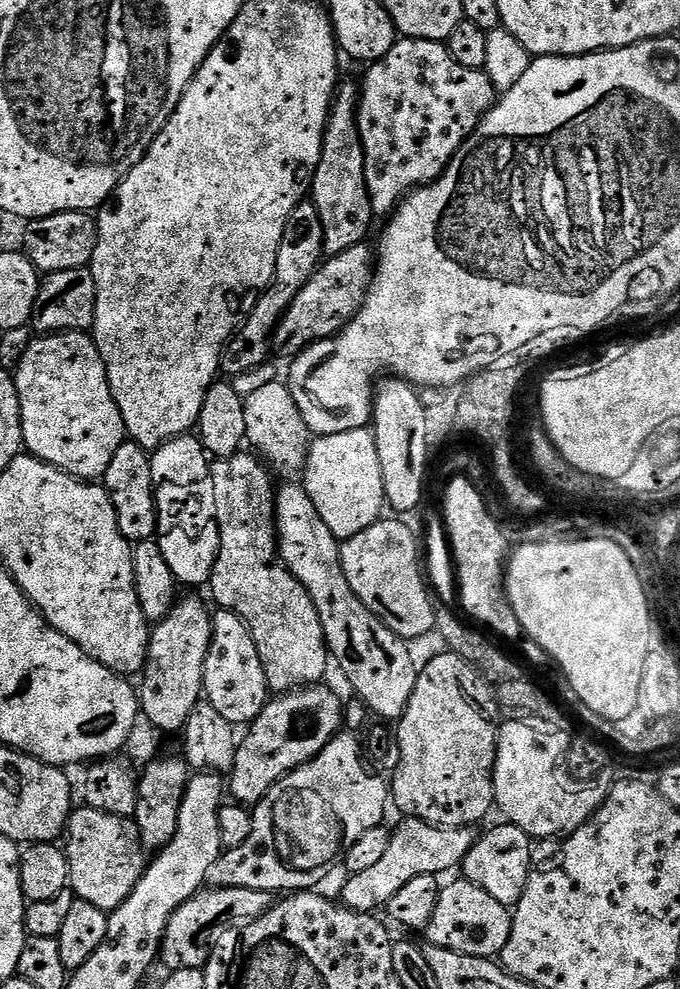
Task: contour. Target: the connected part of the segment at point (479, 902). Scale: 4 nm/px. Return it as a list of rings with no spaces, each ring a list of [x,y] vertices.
[[[458,878],[453,884],[445,883],[441,887],[438,906],[434,906],[434,918],[430,918],[426,929],[426,940],[429,944],[457,951],[458,954],[496,958],[506,946],[506,938],[510,938],[511,929],[512,912],[502,902],[496,901],[486,890],[480,889],[468,879]]]

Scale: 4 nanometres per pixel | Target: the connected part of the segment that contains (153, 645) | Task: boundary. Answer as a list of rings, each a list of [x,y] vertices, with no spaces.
[[[196,594],[188,595],[192,596],[177,599],[166,619],[151,629],[148,663],[142,673],[144,685],[138,688],[141,713],[164,734],[179,733],[186,718],[190,718],[190,710],[201,703],[204,695],[204,667],[212,645],[213,613],[208,612]]]

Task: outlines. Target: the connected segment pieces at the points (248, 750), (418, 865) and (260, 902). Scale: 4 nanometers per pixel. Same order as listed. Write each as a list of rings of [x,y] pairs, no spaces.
[[[325,685],[305,686],[273,697],[236,745],[228,792],[237,803],[254,806],[282,777],[317,756],[341,729],[342,704]]]
[[[411,818],[401,819],[401,824],[394,828],[390,838],[390,846],[386,846],[386,854],[374,866],[361,872],[353,872],[344,884],[342,903],[345,908],[353,908],[356,912],[375,913],[376,908],[383,909],[410,882],[410,878],[423,876],[439,877],[440,872],[448,872],[451,868],[459,869],[468,852],[478,837],[475,827],[440,828],[437,824],[428,824],[424,820]]]
[[[214,888],[201,890],[191,896],[185,904],[178,906],[170,918],[164,930],[164,937],[160,943],[159,963],[165,964],[165,969],[177,972],[187,968],[203,969],[212,953],[212,943],[216,937],[226,928],[246,924],[250,920],[257,920],[262,914],[266,914],[274,907],[274,896],[270,892],[259,892],[258,890],[246,890],[245,888]]]

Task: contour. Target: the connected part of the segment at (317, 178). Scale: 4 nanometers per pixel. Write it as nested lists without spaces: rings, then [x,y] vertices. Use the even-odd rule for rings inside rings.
[[[341,83],[337,87],[324,131],[322,154],[312,179],[310,200],[322,222],[325,257],[337,256],[342,250],[350,250],[350,246],[365,243],[374,223],[370,194],[366,190],[366,158],[356,121],[356,105],[359,103],[360,88],[357,85]]]

